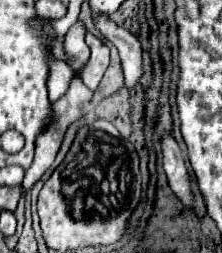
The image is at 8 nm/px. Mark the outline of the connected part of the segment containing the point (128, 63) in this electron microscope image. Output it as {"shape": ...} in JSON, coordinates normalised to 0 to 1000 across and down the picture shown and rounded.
{"shape":[[[441,71],[441,111],[532,190],[550,269],[559,269],[559,332],[568,332],[568,348],[604,348],[649,292],[649,269],[640,269],[649,198],[631,182],[622,150],[595,142],[577,119],[523,103],[486,71]]]}

